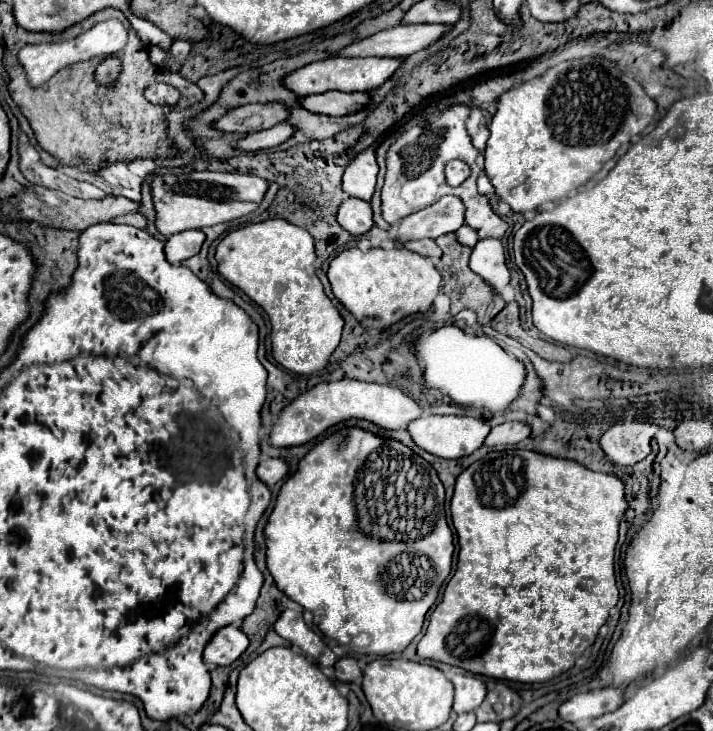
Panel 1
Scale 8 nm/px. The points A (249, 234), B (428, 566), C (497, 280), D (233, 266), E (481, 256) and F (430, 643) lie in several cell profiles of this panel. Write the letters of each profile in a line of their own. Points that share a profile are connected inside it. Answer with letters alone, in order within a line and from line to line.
A D
B
C E
F

